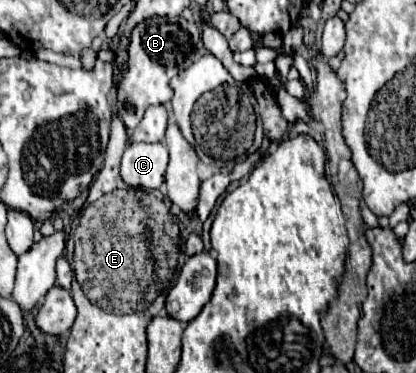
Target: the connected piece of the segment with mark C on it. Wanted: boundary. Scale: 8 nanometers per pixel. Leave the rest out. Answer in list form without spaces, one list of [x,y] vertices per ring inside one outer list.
[[[132,143],[120,165],[120,177],[126,185],[142,189],[158,189],[164,181],[164,171],[168,165],[168,149],[160,143]]]

